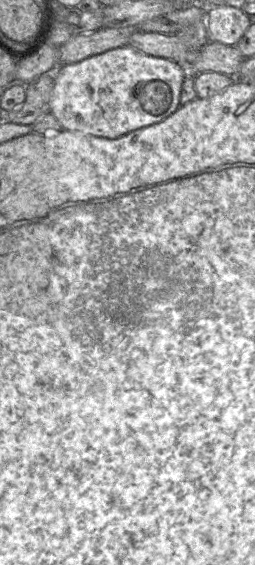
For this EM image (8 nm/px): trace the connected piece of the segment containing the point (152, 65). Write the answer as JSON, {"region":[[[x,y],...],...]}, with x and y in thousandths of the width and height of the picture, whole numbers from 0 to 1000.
{"region":[[[510,81],[439,87],[306,112],[239,115],[212,126],[192,200],[224,211],[243,230],[459,246],[624,218],[678,202],[706,189],[706,166],[733,122],[725,115],[573,97]]]}

